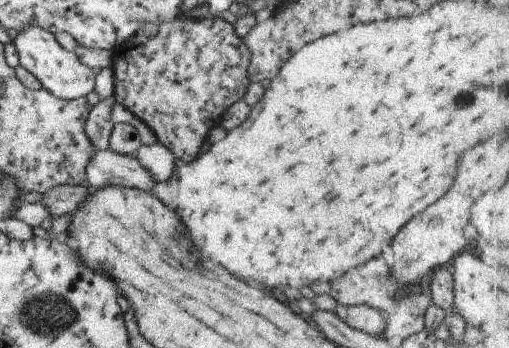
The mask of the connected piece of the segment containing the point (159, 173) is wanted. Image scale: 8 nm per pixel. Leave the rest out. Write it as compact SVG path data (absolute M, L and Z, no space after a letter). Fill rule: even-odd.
M159 143L140 144L133 156L153 176L155 183L168 180L175 169L175 156Z

